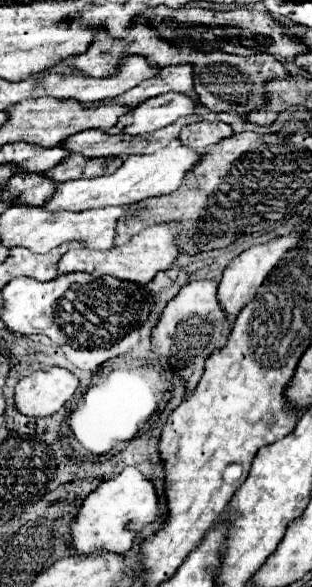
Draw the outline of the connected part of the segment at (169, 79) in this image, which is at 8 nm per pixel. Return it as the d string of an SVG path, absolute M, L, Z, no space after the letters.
M181 64L181 66L167 66L159 72L159 76L147 78L129 92L113 98L113 100L101 100L99 104L131 104L137 106L143 100L149 100L151 96L161 96L167 92L181 92L189 94L193 92L193 66Z

